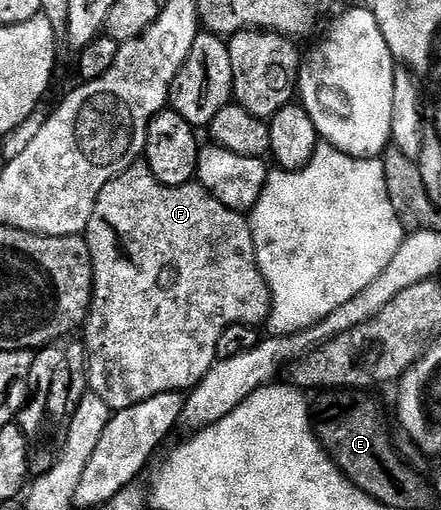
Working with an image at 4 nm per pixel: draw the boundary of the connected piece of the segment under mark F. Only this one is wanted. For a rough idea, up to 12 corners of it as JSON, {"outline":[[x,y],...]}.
{"outline":[[135,163],[94,215],[89,392],[112,411],[201,383],[265,326],[250,222]]}

